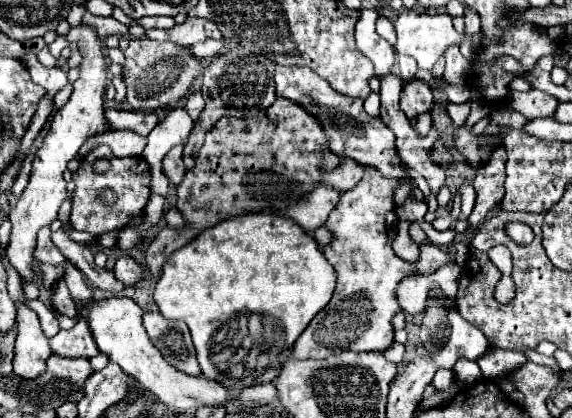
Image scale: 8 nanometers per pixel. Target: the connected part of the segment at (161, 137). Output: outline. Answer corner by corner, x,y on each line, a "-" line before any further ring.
174,108
166,114
164,120
160,120
154,130
148,134
148,144
142,152
142,158
150,164
152,174
152,192
160,196
168,196
168,180
162,176
162,158
166,152
178,144
186,144
186,138
194,126
194,120
186,114
184,108

